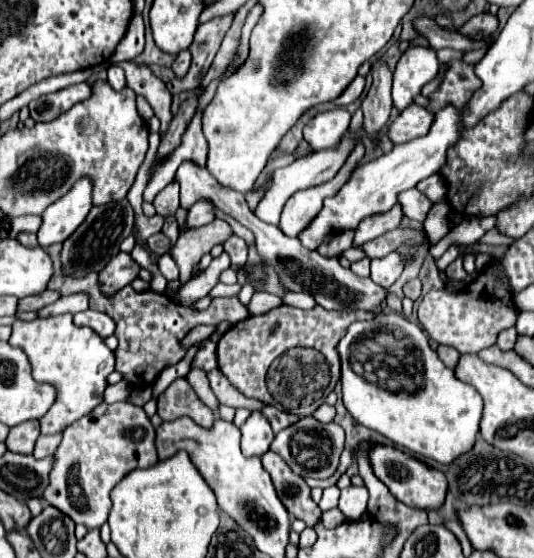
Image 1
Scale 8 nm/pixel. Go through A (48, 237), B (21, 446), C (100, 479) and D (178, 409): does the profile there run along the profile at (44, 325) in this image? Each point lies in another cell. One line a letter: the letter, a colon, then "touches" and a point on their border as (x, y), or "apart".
A: apart
B: touches (39, 427)
C: touches (82, 416)
D: apart

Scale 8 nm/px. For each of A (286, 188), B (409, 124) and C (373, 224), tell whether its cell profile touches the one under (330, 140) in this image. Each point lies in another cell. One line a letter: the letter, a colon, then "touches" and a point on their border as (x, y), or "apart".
A: touches (335, 145)
B: apart
C: apart

